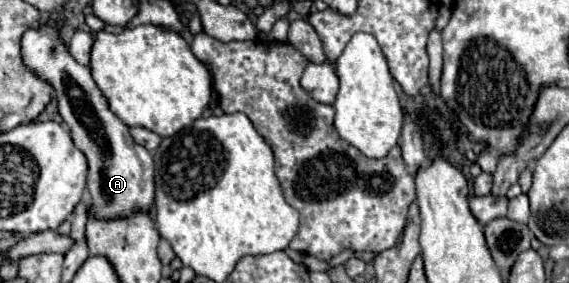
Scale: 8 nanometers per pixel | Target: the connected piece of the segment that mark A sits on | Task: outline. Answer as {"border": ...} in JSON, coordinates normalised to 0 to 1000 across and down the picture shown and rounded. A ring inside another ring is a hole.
{"border":[[[76,60],[69,95],[54,95],[54,102],[44,110],[44,124],[37,138],[37,194],[40,194],[44,237],[51,237],[51,251],[58,251],[58,265],[65,265],[69,279],[79,279],[93,307],[93,336],[100,350],[104,406],[121,442],[132,519],[142,527],[149,541],[149,555],[153,555],[153,576],[156,576],[153,668],[156,668],[156,689],[160,689],[160,731],[156,739],[160,739],[163,767],[167,774],[213,774],[213,767],[234,760],[237,746],[265,753],[269,746],[269,717],[272,717],[272,640],[269,640],[272,583],[269,583],[269,548],[255,519],[241,512],[230,491],[227,449],[220,435],[213,435],[209,413],[192,385],[192,364],[188,364],[185,336],[178,329],[178,314],[167,300],[156,237],[128,216],[125,187],[118,180],[114,152],[107,145],[104,67],[100,67],[97,88],[86,88],[83,67],[86,60]]]}

